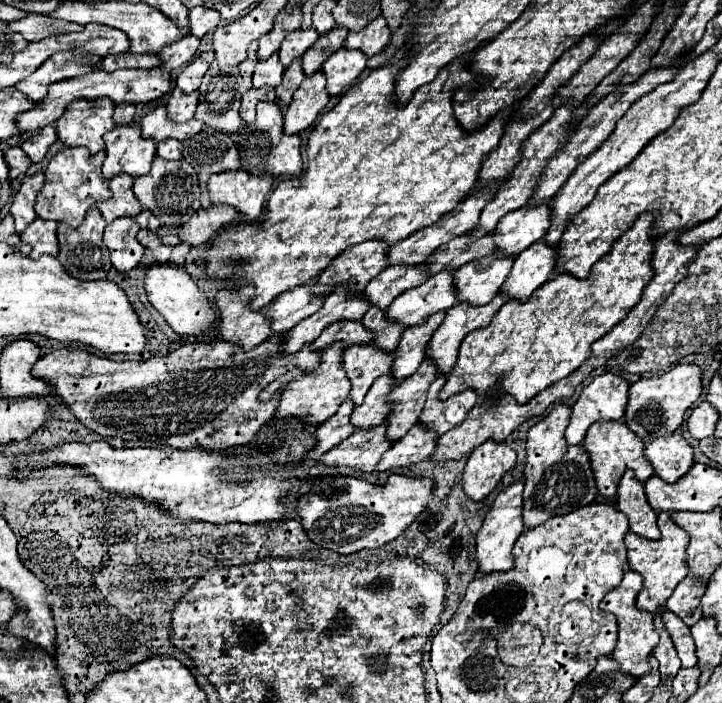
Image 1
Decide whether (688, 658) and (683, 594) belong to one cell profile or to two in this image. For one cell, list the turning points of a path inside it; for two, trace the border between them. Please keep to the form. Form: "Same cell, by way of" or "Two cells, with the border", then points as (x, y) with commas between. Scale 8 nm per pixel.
Two cells, with the border (664, 609), (666, 611), (671, 611), (673, 614), (679, 616), (679, 618), (681, 618), (681, 620), (683, 620), (683, 622), (688, 627), (690, 627)

